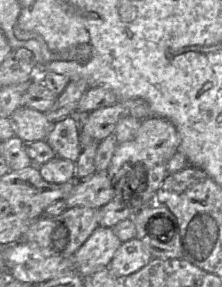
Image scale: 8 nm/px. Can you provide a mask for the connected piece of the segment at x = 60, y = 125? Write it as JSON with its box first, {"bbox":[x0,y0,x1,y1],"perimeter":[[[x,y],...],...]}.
{"bbox":[45,116,82,161],"perimeter":[[[67,116],[54,123],[45,141],[57,157],[73,161],[82,153],[80,144],[80,121],[76,116]]]}

